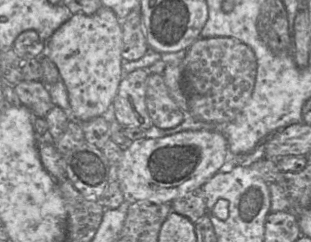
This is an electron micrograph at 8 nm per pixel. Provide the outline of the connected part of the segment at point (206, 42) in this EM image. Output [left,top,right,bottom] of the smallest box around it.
[182,37,257,122]

